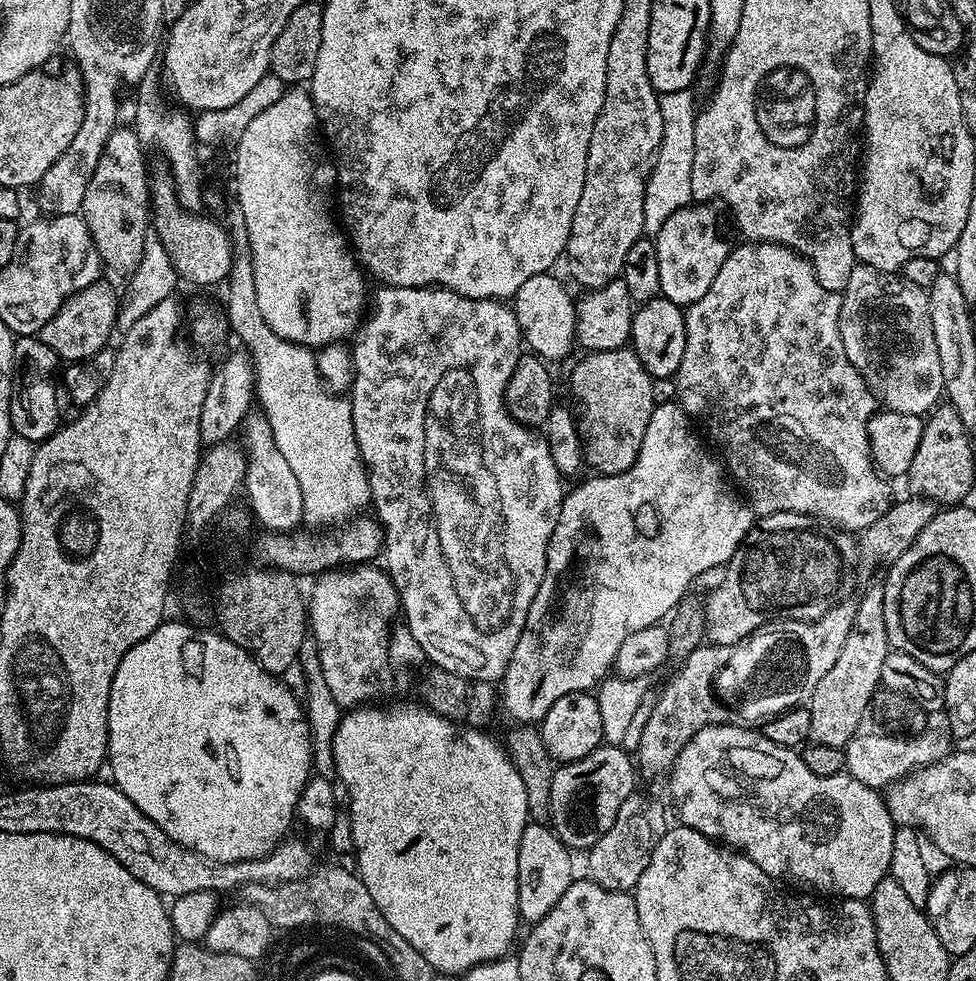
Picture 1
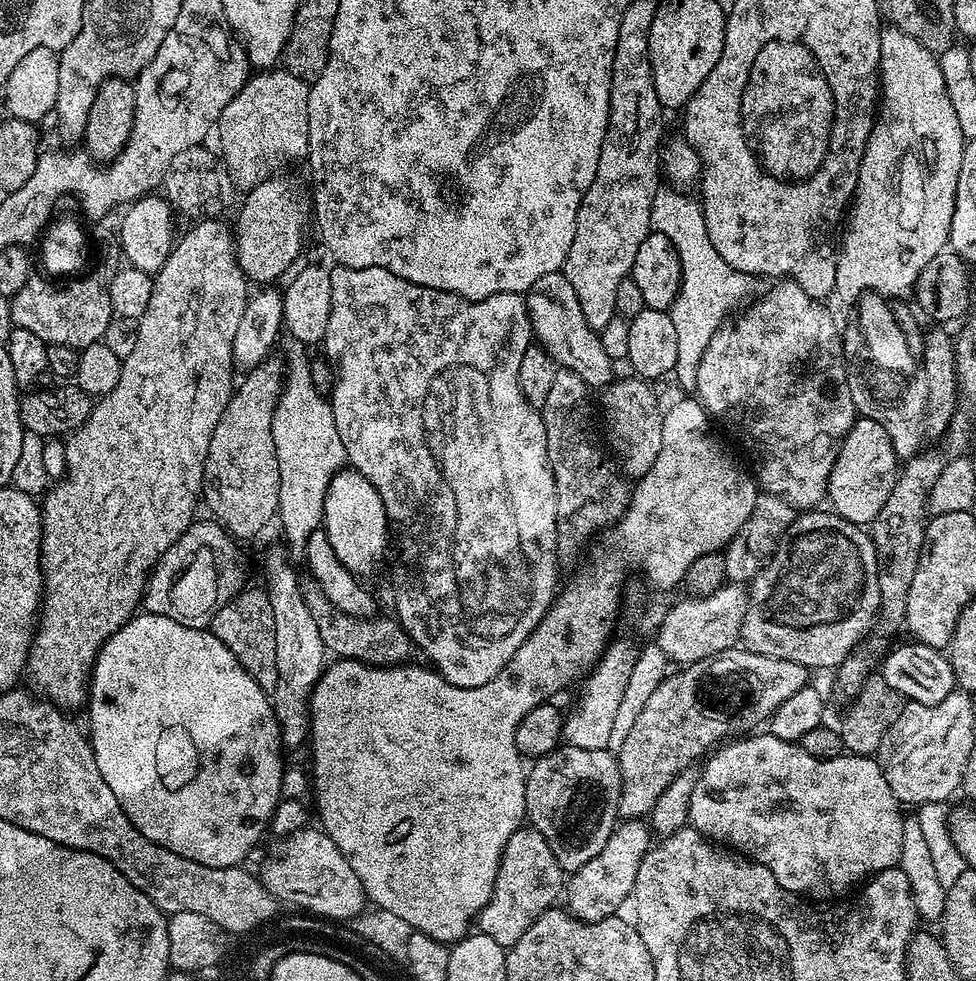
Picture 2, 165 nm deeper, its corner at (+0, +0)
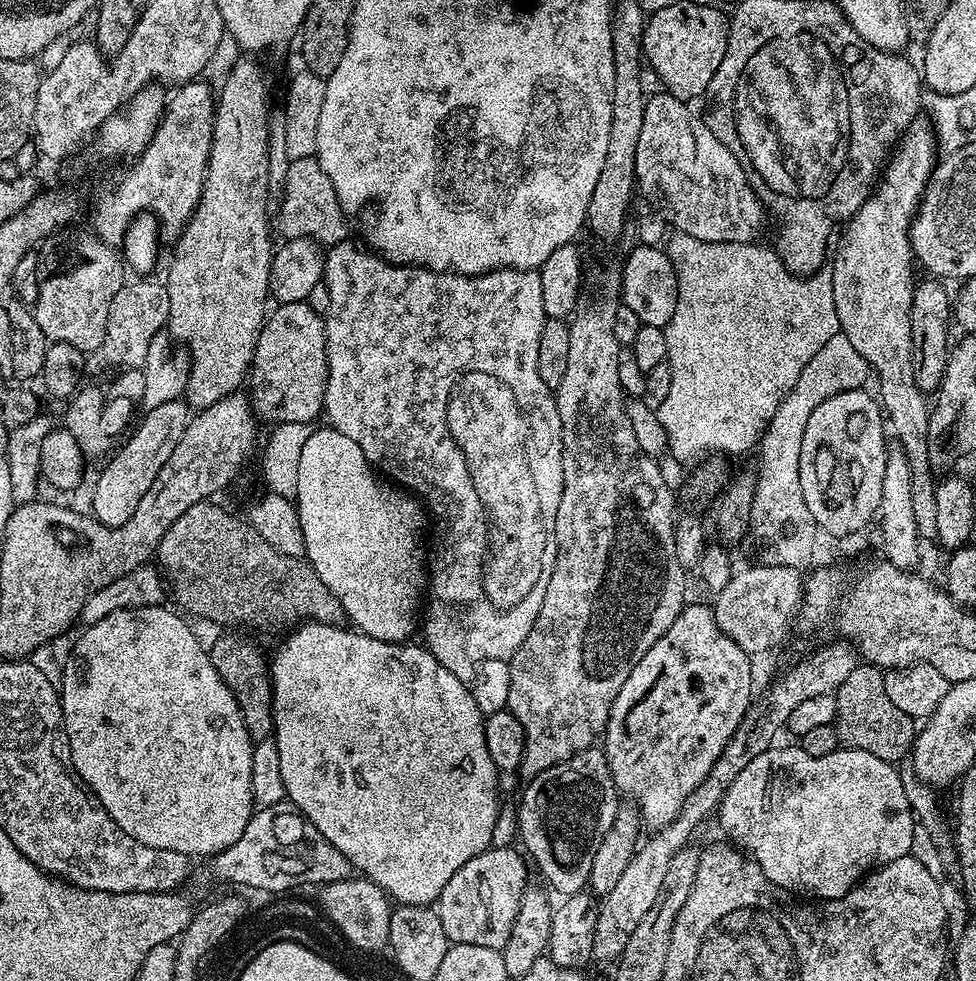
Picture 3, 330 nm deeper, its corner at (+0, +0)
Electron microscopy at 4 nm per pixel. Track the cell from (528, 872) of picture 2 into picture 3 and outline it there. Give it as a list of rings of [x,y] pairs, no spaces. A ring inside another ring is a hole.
[[[499,846],[488,848],[482,854],[470,858],[470,862],[466,862],[466,866],[462,866],[458,874],[446,882],[446,886],[442,886],[442,894],[434,907],[438,918],[442,918],[446,938],[452,944],[502,950],[506,942],[510,942],[510,930],[514,926],[514,918],[518,918],[522,894],[530,884],[529,861],[517,852]]]

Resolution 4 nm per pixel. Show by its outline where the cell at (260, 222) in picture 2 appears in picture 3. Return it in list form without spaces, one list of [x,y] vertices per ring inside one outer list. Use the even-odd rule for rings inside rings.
[[[315,156],[291,161],[279,200],[282,237],[289,240],[310,239],[321,246],[341,244],[343,240],[349,239],[349,217],[338,202],[338,194],[334,194],[334,186],[330,183],[330,178],[326,178],[326,170],[322,170]]]

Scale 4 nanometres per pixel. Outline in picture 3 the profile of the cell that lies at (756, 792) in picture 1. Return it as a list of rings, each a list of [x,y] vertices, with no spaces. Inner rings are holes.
[[[799,746],[767,748],[730,782],[720,799],[719,814],[720,828],[729,836],[725,837],[751,856],[770,882],[789,894],[816,900],[840,900],[869,870],[909,855],[917,824],[897,769],[866,750],[846,747],[822,758],[806,754]]]

